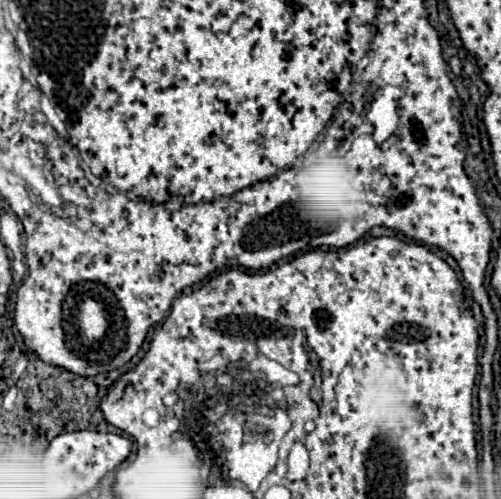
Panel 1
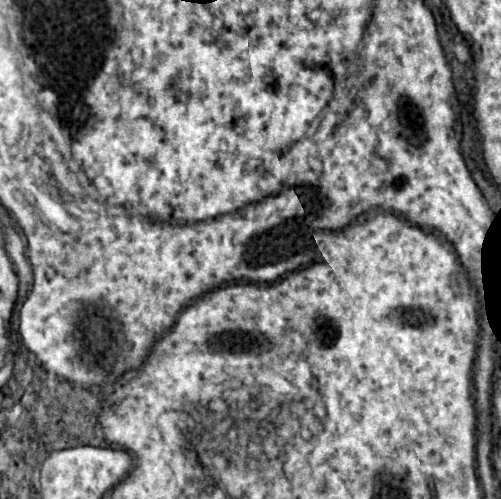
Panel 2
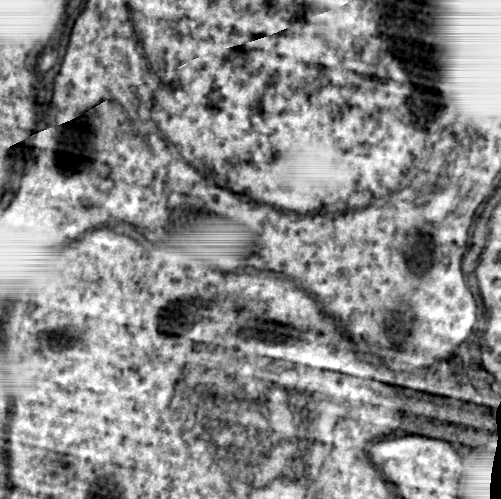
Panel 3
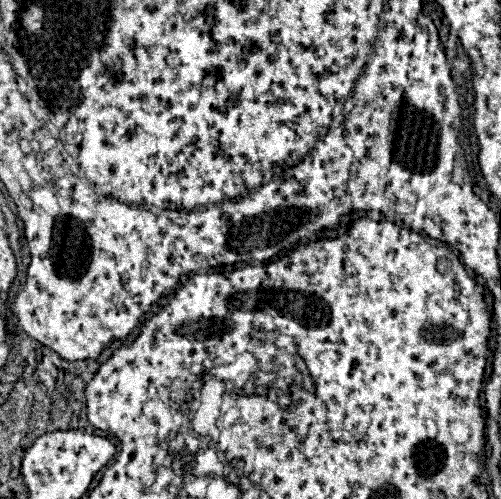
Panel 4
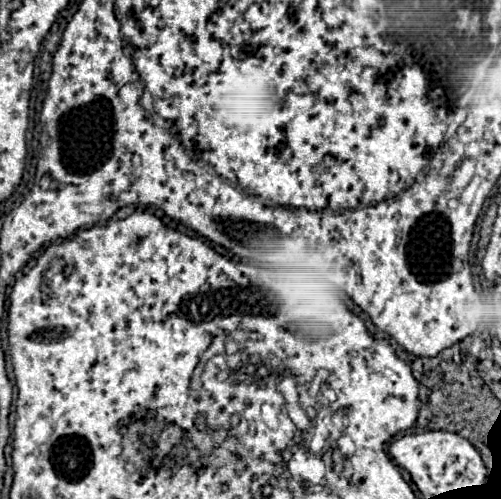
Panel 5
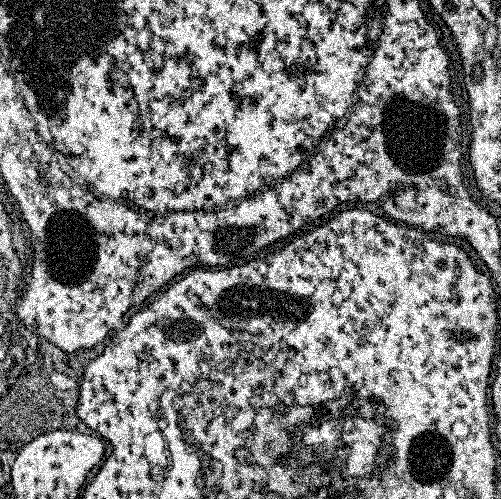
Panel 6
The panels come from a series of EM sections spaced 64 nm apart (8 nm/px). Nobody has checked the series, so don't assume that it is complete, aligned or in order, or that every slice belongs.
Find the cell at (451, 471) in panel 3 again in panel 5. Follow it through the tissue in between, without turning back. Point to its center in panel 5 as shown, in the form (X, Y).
(450, 473)

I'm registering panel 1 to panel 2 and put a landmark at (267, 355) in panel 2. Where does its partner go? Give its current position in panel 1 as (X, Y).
(262, 340)

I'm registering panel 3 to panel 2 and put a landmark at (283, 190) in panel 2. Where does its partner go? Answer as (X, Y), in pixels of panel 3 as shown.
(212, 181)

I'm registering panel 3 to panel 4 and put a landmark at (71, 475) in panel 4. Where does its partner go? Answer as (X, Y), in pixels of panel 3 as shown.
(419, 481)

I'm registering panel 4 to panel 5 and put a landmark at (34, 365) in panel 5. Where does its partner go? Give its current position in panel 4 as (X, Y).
(466, 365)

